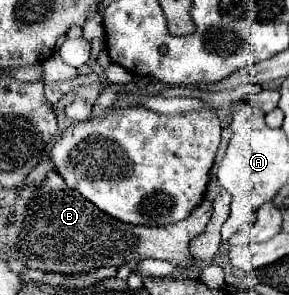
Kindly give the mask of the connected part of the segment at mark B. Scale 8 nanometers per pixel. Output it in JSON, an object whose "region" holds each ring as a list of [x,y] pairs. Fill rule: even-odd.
{"region":[[[48,172],[42,186],[32,196],[22,230],[18,256],[26,268],[56,274],[80,274],[102,266],[122,266],[128,260],[172,260],[180,268],[190,266],[188,244],[194,236],[200,236],[210,222],[212,202],[204,200],[192,210],[188,218],[166,226],[132,226],[102,214],[94,204],[84,200],[78,192],[66,186],[66,182],[56,174]],[[26,244],[26,250],[24,250]]]}

